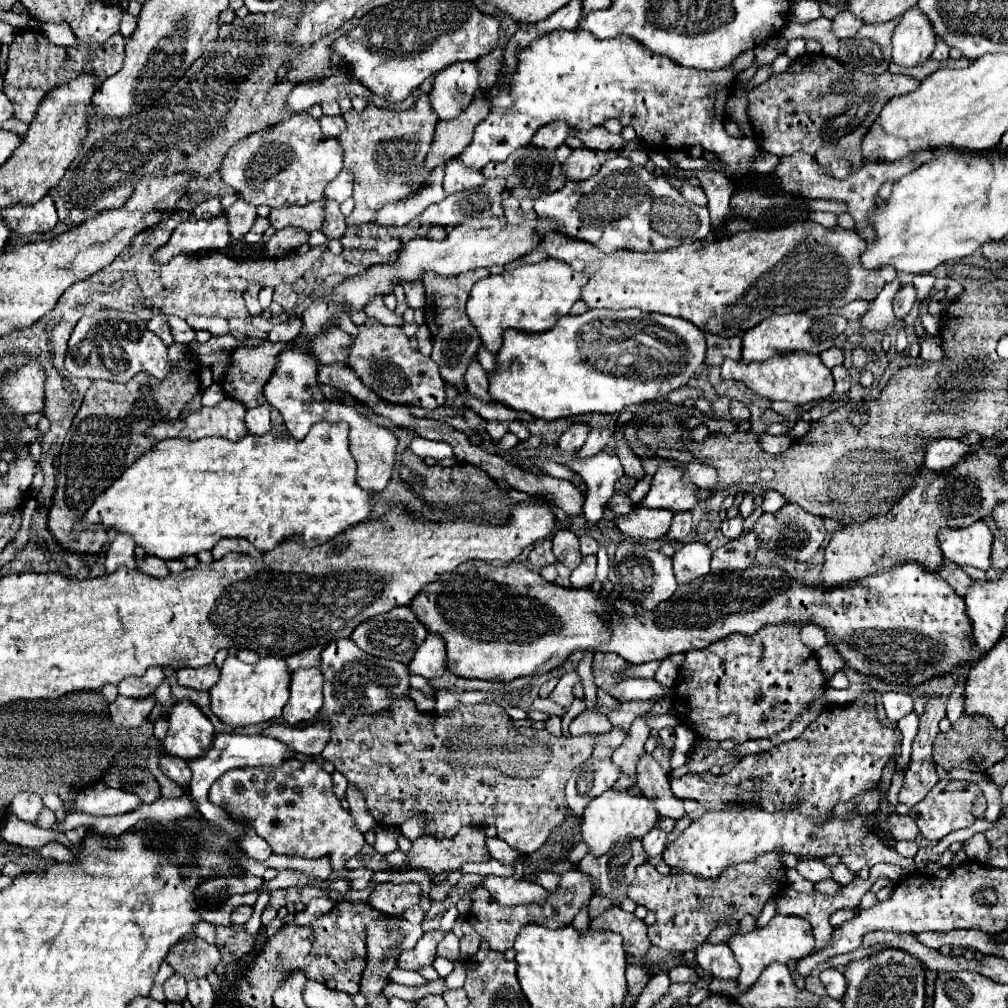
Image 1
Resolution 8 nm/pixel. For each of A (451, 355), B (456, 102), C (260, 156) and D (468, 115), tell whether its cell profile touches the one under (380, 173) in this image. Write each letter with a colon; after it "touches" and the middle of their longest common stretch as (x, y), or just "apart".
A: apart
B: touches (431, 107)
C: touches (340, 151)
D: touches (430, 147)

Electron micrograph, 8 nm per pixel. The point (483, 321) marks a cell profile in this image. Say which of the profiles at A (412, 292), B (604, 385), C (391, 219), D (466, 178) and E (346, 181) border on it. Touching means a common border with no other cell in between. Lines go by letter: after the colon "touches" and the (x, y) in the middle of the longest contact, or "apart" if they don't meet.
A: apart
B: touches (527, 331)
C: apart
D: apart
E: apart

